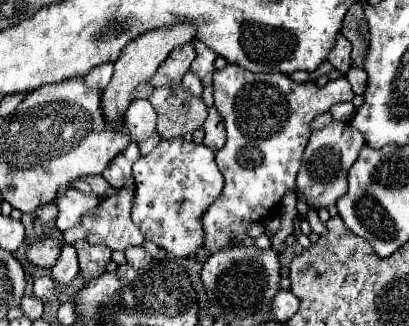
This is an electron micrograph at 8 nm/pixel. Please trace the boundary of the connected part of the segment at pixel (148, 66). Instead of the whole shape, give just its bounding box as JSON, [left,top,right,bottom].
[102,23,194,123]

